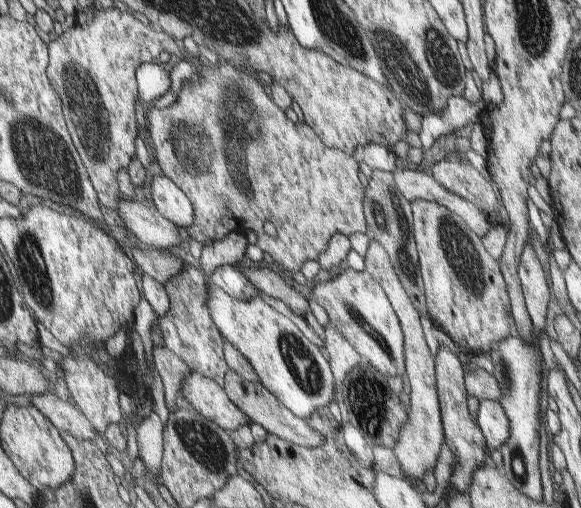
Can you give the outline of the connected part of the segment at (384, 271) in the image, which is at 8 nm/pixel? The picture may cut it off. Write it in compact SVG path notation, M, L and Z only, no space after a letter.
M370 240L367 246L364 259L364 270L371 274L371 277L377 281L380 288L384 291L388 302L395 311L400 321L403 332L404 342L404 366L406 380L408 380L408 404L410 411L407 414L407 420L402 425L398 440L394 443L393 451L400 470L406 474L404 480L414 488L414 482L422 482L422 473L425 470L434 472L434 464L440 452L440 446L444 444L442 436L442 422L440 422L440 408L438 408L438 396L436 394L436 378L434 372L434 356L430 354L426 346L423 330L419 321L419 314L414 308L410 298L396 272L392 269L388 256L382 246L376 240Z

